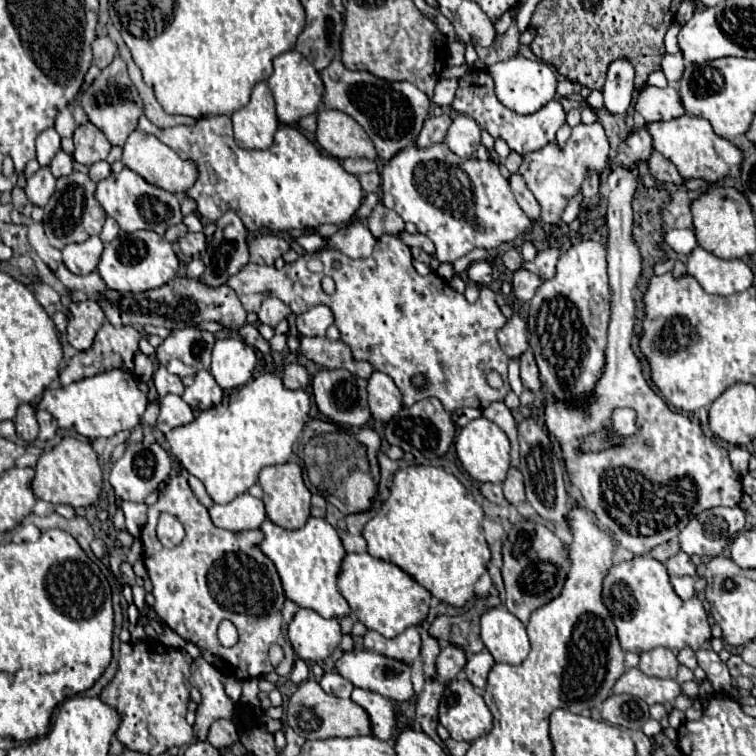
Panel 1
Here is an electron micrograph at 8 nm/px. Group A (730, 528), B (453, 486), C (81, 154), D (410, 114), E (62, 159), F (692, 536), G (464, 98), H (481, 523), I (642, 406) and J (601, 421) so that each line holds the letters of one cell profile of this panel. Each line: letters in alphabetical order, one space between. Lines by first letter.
A F
B H
C
D
E
G
I J

